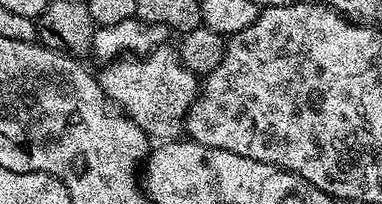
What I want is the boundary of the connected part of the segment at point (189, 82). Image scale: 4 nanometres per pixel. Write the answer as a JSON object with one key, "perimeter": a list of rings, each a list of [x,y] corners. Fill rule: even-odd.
{"perimeter":[[[171,45],[159,46],[156,50],[143,56],[125,56],[117,61],[109,62],[99,71],[100,87],[104,89],[104,95],[113,107],[119,108],[122,113],[138,128],[142,128],[149,139],[152,140],[176,140],[181,137],[184,128],[184,117],[192,107],[198,93],[198,78],[182,64],[179,53],[171,50]]]}

